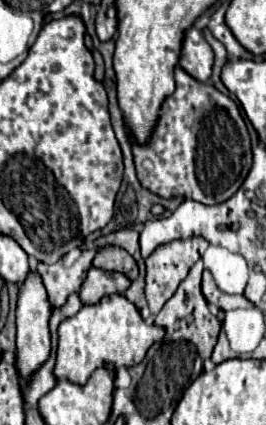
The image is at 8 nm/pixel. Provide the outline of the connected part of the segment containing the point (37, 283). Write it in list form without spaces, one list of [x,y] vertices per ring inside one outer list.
[[[31,270],[19,290],[19,302],[17,302],[17,368],[23,380],[29,378],[49,358],[51,352],[49,318],[51,318],[51,304],[47,300],[43,280],[41,276],[37,276],[37,270]]]

